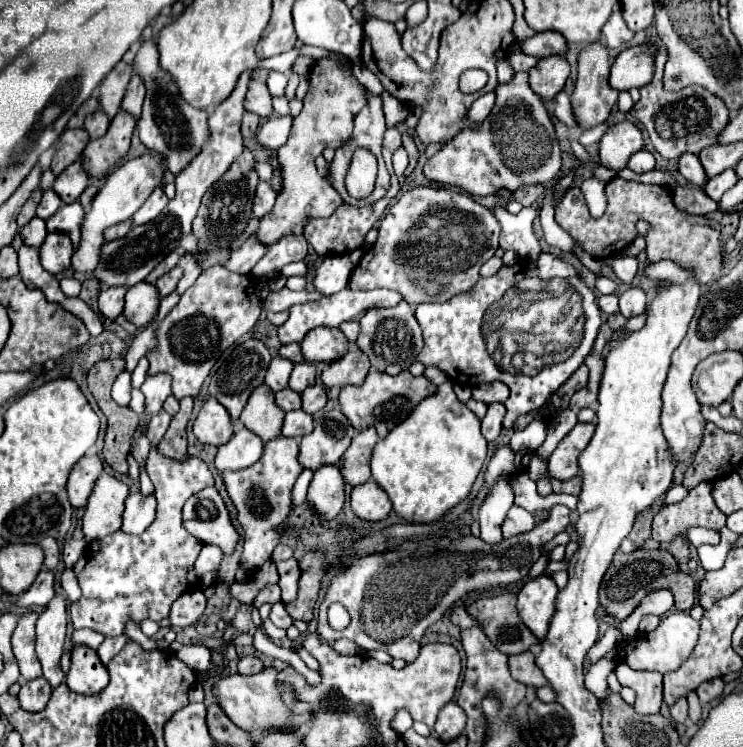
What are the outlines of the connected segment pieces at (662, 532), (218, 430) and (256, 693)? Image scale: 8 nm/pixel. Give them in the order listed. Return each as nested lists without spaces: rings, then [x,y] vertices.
[[[711,482],[695,486],[681,502],[665,506],[653,518],[653,540],[669,544],[677,536],[687,534],[691,526],[709,530],[721,530],[725,526],[725,514],[711,498]]]
[[[209,398],[193,422],[193,434],[203,444],[225,444],[233,436],[229,412],[215,398]]]
[[[265,668],[263,672],[255,676],[243,676],[243,674],[225,674],[221,676],[213,688],[213,698],[223,708],[223,712],[243,730],[269,730],[269,728],[303,728],[313,724],[313,705],[304,703],[304,711],[291,712],[289,706],[283,702],[279,690],[277,690],[277,672],[275,668]]]

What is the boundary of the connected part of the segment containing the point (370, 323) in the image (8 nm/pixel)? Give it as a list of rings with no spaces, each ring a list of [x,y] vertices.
[[[405,300],[399,302],[395,308],[375,308],[369,310],[361,320],[361,334],[357,338],[357,346],[369,356],[371,366],[385,374],[399,374],[407,370],[423,348],[423,334],[421,326],[415,320],[415,310]]]

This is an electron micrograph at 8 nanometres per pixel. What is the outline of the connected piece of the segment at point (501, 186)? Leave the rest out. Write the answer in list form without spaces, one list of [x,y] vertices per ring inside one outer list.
[[[517,72],[511,82],[499,84],[495,88],[495,104],[491,114],[479,124],[477,130],[461,130],[451,142],[443,146],[435,156],[431,156],[423,168],[423,174],[429,180],[457,186],[469,194],[487,196],[497,194],[499,190],[515,192],[521,186],[533,186],[533,184],[547,184],[555,180],[555,176],[561,170],[561,148],[555,136],[555,126],[551,122],[551,114],[545,108],[545,102],[539,94],[531,90],[527,84],[527,72]]]

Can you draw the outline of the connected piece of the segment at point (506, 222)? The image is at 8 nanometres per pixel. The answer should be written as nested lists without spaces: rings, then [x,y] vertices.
[[[499,204],[493,208],[493,214],[501,224],[501,238],[499,238],[501,248],[515,250],[515,252],[519,252],[521,258],[539,256],[537,254],[539,240],[531,230],[531,224],[533,224],[535,216],[539,214],[539,208],[529,206],[529,208],[523,208],[519,214],[509,214],[507,208]]]

